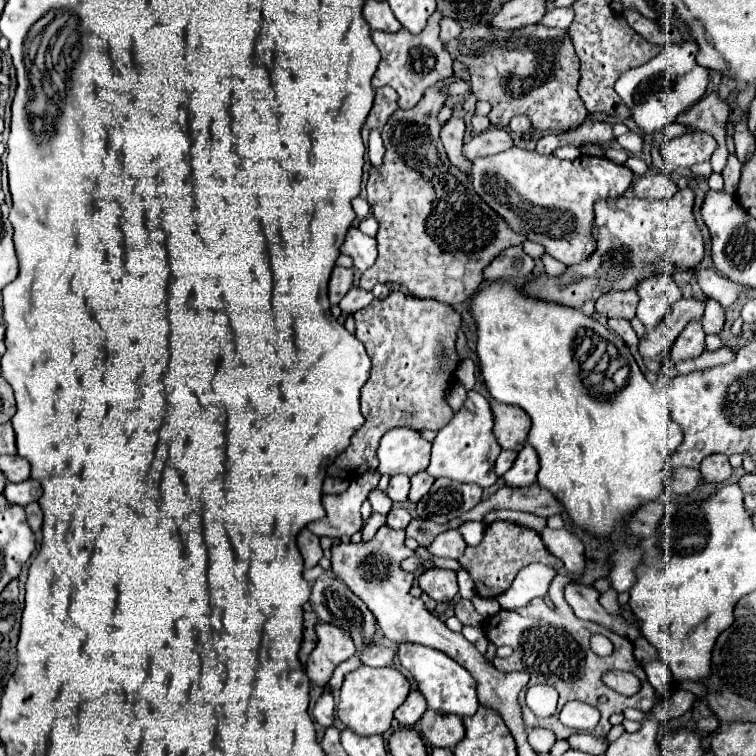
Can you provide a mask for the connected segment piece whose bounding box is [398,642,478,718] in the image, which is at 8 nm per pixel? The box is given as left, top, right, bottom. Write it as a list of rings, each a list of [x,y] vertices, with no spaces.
[[[402,642],[398,644],[398,658],[400,658],[400,664],[408,672],[412,672],[412,676],[416,678],[418,688],[424,694],[428,708],[444,712],[444,714],[456,714],[460,718],[472,716],[478,710],[476,680],[470,676],[468,670],[464,670],[458,662],[454,662],[444,652],[428,648],[428,646],[412,644],[412,642]]]

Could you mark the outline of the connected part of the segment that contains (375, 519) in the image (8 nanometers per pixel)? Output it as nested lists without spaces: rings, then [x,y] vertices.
[[[373,513],[368,520],[363,522],[361,533],[363,537],[363,541],[366,542],[371,540],[376,534],[377,530],[386,523],[386,516]]]

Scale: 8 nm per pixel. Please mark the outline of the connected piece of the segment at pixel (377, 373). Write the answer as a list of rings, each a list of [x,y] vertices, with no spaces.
[[[400,290],[390,292],[386,300],[372,300],[366,308],[358,310],[354,318],[356,318],[356,338],[364,344],[368,356],[372,358],[372,368],[370,378],[360,394],[360,412],[364,416],[364,424],[352,436],[350,446],[328,468],[328,476],[338,476],[346,480],[352,480],[358,474],[378,468],[376,466],[378,442],[390,428],[410,426],[416,428],[418,432],[424,428],[438,432],[440,428],[444,428],[444,424],[448,424],[454,412],[446,402],[446,390],[454,384],[454,370],[458,366],[454,342],[456,332],[460,330],[460,314],[454,308],[434,299],[414,298]]]

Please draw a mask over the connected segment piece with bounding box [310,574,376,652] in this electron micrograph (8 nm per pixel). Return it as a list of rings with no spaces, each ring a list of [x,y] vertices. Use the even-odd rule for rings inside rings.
[[[322,574],[314,586],[312,586],[312,596],[310,596],[310,604],[314,608],[314,612],[318,614],[320,622],[326,622],[326,624],[334,624],[338,628],[344,628],[352,634],[352,640],[358,648],[358,652],[374,640],[374,632],[376,632],[376,620],[372,616],[372,612],[366,608],[366,604],[354,596],[352,590],[348,590],[348,586],[342,582],[342,580],[336,580],[334,576],[330,574]]]

